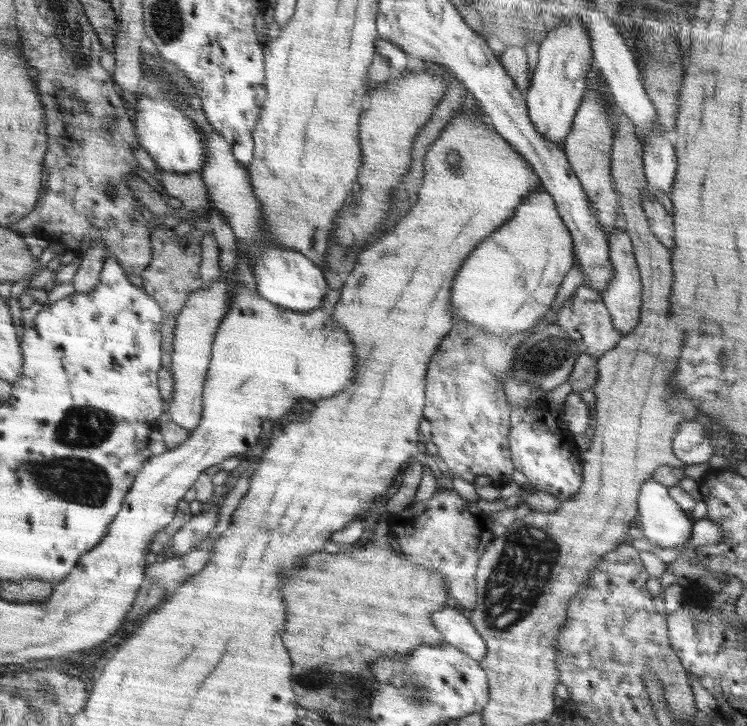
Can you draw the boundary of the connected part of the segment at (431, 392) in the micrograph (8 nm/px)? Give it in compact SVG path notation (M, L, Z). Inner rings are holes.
M576 261L564 283L561 284L551 310L537 324L538 327L534 326L529 330L517 332L517 334L510 336L495 336L493 338L492 334L478 332L475 326L465 320L460 320L447 332L444 340L438 344L432 353L425 376L425 405L420 419L420 434L424 441L428 440L436 444L439 450L438 455L442 457L441 460L446 462L446 466L450 468L452 474L471 482L476 488L492 486L500 489L513 481L514 463L510 458L508 440L509 416L512 407L506 399L501 380L511 378L509 374L515 366L514 354L516 347L519 347L518 344L527 339L530 333L534 334L540 327L554 323L558 319L559 308L574 296L578 288L584 286L583 272L579 267L580 265Z

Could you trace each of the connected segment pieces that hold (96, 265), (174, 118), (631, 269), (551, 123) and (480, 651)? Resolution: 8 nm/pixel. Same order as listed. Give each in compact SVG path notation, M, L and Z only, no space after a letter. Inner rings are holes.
M95 240L91 250L86 251L81 258L81 266L73 279L77 291L90 293L98 286L100 271L104 260L108 256L108 250L101 240Z
M142 93L137 99L135 110L136 133L140 147L152 157L161 172L199 172L206 164L206 137L199 124L184 116L168 99L151 97Z
M623 229L612 232L609 238L609 249L611 252L608 258L611 260L613 267L613 278L607 284L607 290L603 292L603 301L607 305L608 312L611 313L611 320L614 322L615 328L623 335L635 330L641 319L640 314L640 276L638 276L638 267L636 266L635 252L632 252L632 241L630 234Z
M579 16L570 18L564 26L552 30L548 38L540 43L540 62L536 72L530 76L531 85L525 92L527 112L532 124L539 130L540 135L548 138L554 145L563 145L570 132L574 114L577 114L582 96L586 92L587 72L591 68L592 55L591 39L583 21Z
M444 608L432 612L432 624L438 626L444 643L457 647L477 661L486 656L486 643L469 622L467 614L460 614L454 608Z

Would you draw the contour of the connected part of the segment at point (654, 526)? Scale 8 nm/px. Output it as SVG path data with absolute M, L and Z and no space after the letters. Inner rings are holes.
M648 479L639 492L639 515L638 526L645 538L661 548L676 548L682 546L693 531L692 516L676 504L669 495L668 487L658 483L654 479Z

